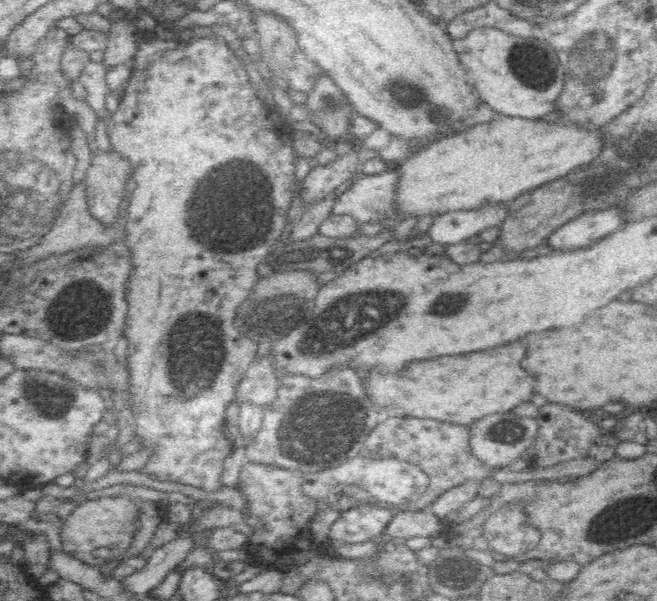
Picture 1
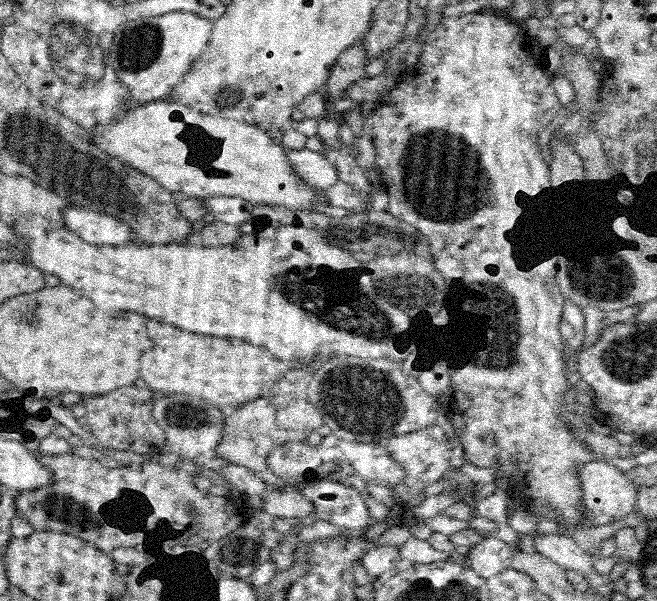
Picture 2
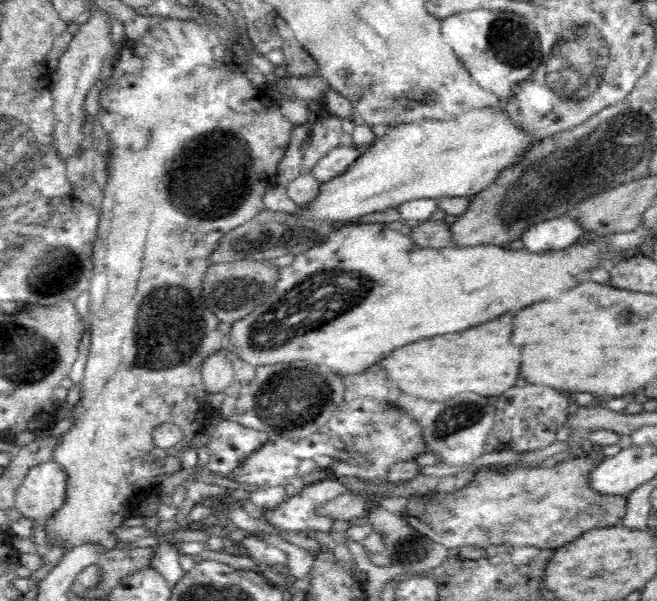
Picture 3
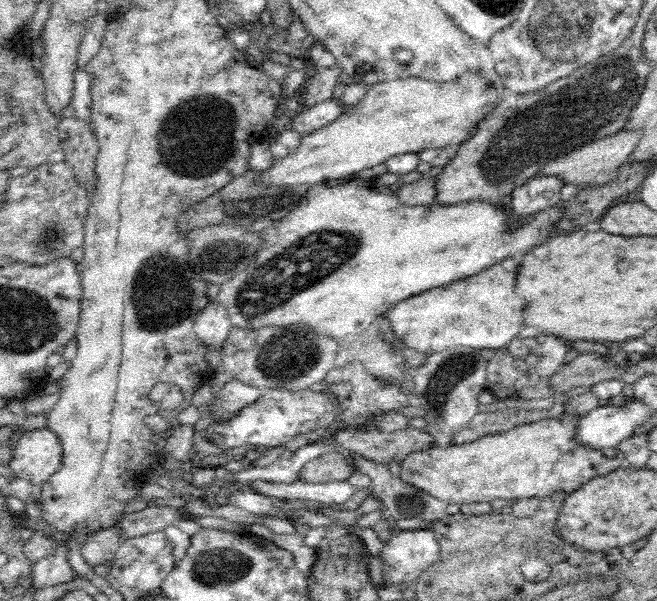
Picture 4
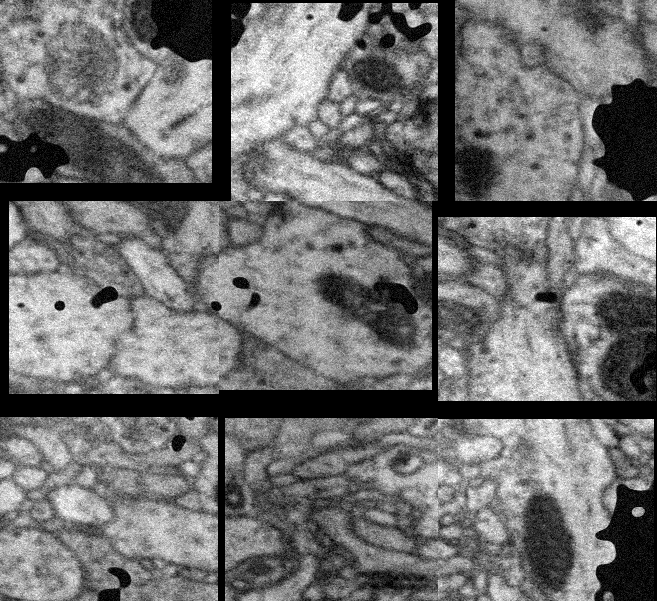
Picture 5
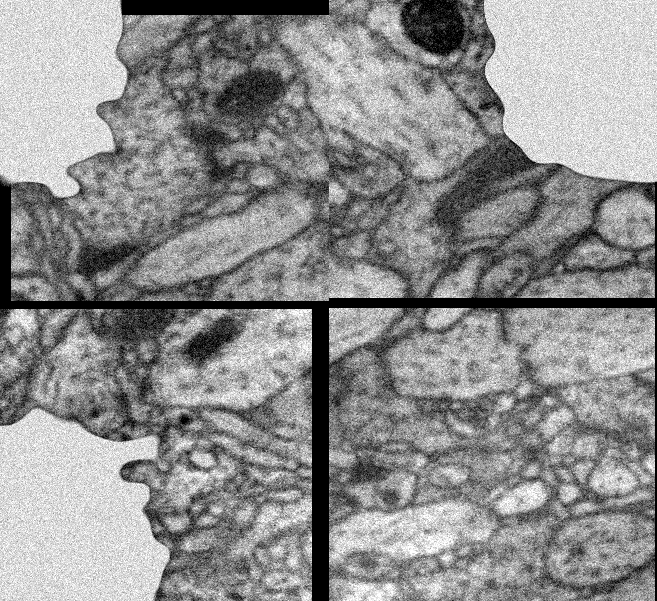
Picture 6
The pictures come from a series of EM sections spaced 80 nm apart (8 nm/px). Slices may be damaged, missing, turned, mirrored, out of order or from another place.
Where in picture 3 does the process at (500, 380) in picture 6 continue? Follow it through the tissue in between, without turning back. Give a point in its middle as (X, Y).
(483, 361)

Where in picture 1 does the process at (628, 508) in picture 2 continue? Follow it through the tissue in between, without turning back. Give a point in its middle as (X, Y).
(101, 530)

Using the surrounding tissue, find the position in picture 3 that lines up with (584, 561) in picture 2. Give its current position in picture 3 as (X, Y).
(72, 561)

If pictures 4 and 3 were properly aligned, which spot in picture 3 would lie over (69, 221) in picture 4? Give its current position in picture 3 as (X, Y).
(74, 254)

